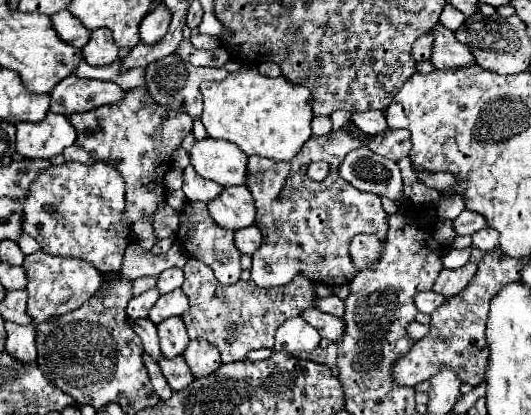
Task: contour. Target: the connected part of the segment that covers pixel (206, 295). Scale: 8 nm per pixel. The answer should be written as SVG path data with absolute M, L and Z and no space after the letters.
M189 259L183 267L185 283L183 291L191 305L181 315L191 339L207 339L221 353L223 363L243 361L251 349L273 349L275 331L287 319L297 317L303 309L313 307L315 291L313 281L297 275L291 283L283 287L261 289L253 281L237 281L235 285L221 285L213 271L197 259Z

